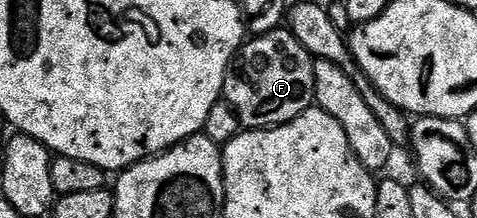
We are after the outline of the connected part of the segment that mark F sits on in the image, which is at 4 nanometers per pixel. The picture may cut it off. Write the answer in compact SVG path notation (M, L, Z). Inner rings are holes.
M289 30L264 32L247 39L238 50L238 55L226 72L225 99L230 99L234 112L238 115L241 127L246 130L276 128L280 124L289 124L300 113L314 104L314 62L310 55Z

